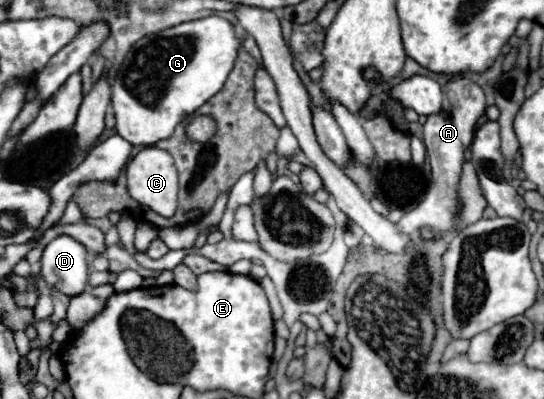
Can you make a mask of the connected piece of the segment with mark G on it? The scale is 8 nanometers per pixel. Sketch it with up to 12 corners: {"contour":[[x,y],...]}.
{"contour":[[220,16],[140,38],[110,86],[116,132],[154,146],[222,88]]}

